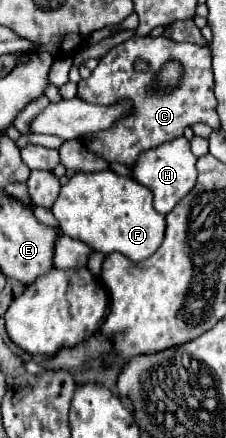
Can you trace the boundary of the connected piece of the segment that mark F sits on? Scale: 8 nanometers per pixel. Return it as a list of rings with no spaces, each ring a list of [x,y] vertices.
[[[112,170],[74,174],[74,178],[70,178],[68,184],[62,186],[62,190],[52,206],[52,214],[56,216],[62,234],[66,234],[74,240],[86,242],[94,252],[102,252],[104,256],[112,254],[112,252],[120,252],[126,258],[130,258],[132,262],[144,262],[158,250],[158,246],[164,240],[164,216],[154,210],[152,192],[146,186],[138,184],[136,180],[118,176]]]

